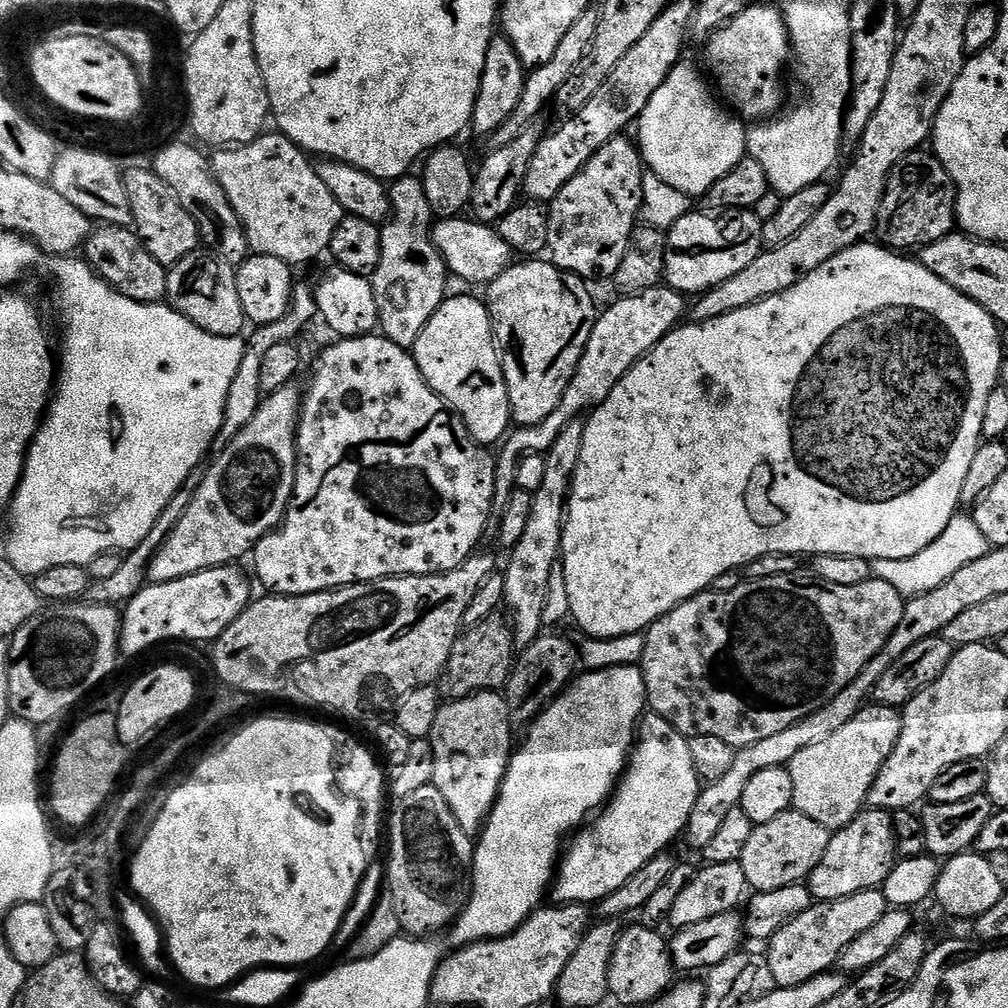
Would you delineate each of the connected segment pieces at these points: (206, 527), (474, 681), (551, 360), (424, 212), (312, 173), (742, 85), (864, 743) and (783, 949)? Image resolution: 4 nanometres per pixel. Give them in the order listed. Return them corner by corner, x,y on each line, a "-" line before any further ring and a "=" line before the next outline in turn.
295,383
287,384
284,388
279,388
277,392
265,395
263,397
260,409
254,414
254,418
250,418
250,422
243,430
223,445
224,449
220,452
220,457
213,462
200,478
200,484
196,488
196,493
192,496
190,506
186,506
186,514
182,514
182,518
178,522
178,526
174,526
174,530
166,538
166,542
154,554
154,558
150,558
148,563
148,575
146,577
148,584
165,584
166,582
174,582
178,578
186,578
190,574
198,574
202,570
210,570
211,568
223,568
225,566
235,565
236,560
240,560
249,555
255,549
258,543
267,532
274,532
281,524
284,523
284,514
288,511
288,503
292,500
292,491
294,490
294,482
296,481
296,425
300,423
300,406
302,403
301,389
296,389
=
503,615
482,618
473,628
464,628
454,642
450,658
440,673
438,687
445,701
461,700
475,692
495,692
507,684
514,663
514,633
=
528,258
513,263
493,284
487,285
486,303
488,313
492,315
492,335
496,337
512,419
517,425
541,424
554,414
558,402
562,402
562,394
574,378
586,342
590,342
590,334
596,325
598,307
588,288
591,287
582,277
563,272
544,258
=
409,174
391,181
388,200
392,211
380,230
382,258
378,270
370,277
374,302
378,302
379,331
394,346
409,350
415,349
422,330
426,330
426,322
434,318
438,306
444,304
450,292
448,267
429,236
434,213
428,201
428,189
425,181
417,176
=
261,134
249,144
213,151
210,156
212,169
222,190
226,190
226,198
230,198
230,206
234,206
238,218
244,223
248,247
255,255
278,258
290,266
308,264
331,249
334,230
338,230
346,213
338,198
326,190
326,182
318,178
316,164
309,159
304,149
282,135
268,135
=
758,2
742,10
738,18
719,28
703,48
718,92
720,87
719,95
739,119
763,122
773,119
785,107
784,67
790,64
790,37
779,7
=
865,706
860,709
859,714
850,718
850,722
846,722
846,726
834,730
830,738
822,738
822,742
814,742
814,746
806,746
806,750
798,750
798,754
794,754
794,758
786,765
790,782
794,782
792,808
806,814
806,818
814,818
814,822
818,822
823,828
829,830
845,828
853,818
865,811
870,786
874,786
874,778
878,778
878,770
882,770
886,758
890,758
901,730
902,716
897,709
=
875,888
850,894
841,900
813,903
811,908
786,922
786,926
779,928
767,941
766,955
774,982
779,987
789,988
829,971
839,961
842,950
846,950
846,946
850,946
858,934
870,930
870,926
874,926
874,922
878,922
878,918
882,918
889,907
883,891

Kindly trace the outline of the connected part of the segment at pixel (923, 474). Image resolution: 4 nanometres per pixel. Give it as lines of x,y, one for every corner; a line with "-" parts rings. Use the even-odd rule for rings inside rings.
861,242
842,250
837,256
830,258
830,262
822,262
818,270
806,274
802,282
790,286
790,290
782,290
782,294
774,294
754,306
746,306
746,310
722,314
722,318
688,322
673,328
621,378
618,386
614,386
612,393
600,403
600,407
587,417
582,438
582,458
578,462
576,475
572,478
572,493
568,495
568,515
564,518
564,533
560,547
560,560
566,578
566,594
570,598
570,616
573,621
576,619
576,624
584,631
582,633
585,637
616,639
620,635
643,633
660,616
677,608
683,600
697,596
699,592
709,591
722,574
747,569
748,565
763,556
800,558
805,552
805,557
808,558
822,554
857,556
870,561
882,558
910,558
918,554
918,550
926,550
926,546
930,546
930,542
934,542
940,537
942,530
946,530
946,526
961,507
962,482
966,482
970,462
974,462
974,454
982,443
982,418
986,414
986,402
990,402
990,394
997,391
1000,384
1000,368
1006,362
1004,348
1000,345
1002,328
981,304
974,302
942,278
938,278
938,274
926,270
926,266
921,264
919,259
907,260
904,256
907,255
897,254
879,242

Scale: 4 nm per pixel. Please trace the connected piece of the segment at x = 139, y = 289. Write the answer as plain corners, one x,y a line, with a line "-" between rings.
116,224
97,227
82,252
93,272
114,290
126,294
126,298
143,304
158,304
167,297
168,268
151,256
131,227
119,228

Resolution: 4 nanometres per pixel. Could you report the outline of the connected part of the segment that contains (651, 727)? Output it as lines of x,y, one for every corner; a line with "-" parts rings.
648,714
641,719
628,767
619,784
616,785
602,811
595,817
597,820
591,821
592,828
585,827
577,831
563,853
554,877
554,887
550,892
551,899
556,899
553,901
557,905
592,906
605,900
611,892
618,890
627,882
630,874
638,874
642,866
649,864
655,856
661,855
667,849
664,847
679,832
681,835
687,829
690,810
694,810
694,802
702,787
701,778
694,770
694,761
690,759
688,741
689,737
674,730
674,726
670,726
670,722
666,722
661,716

